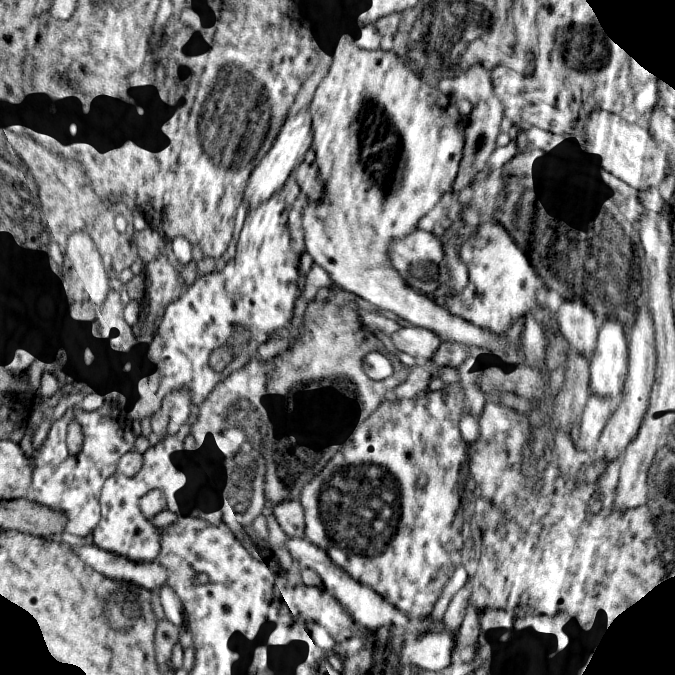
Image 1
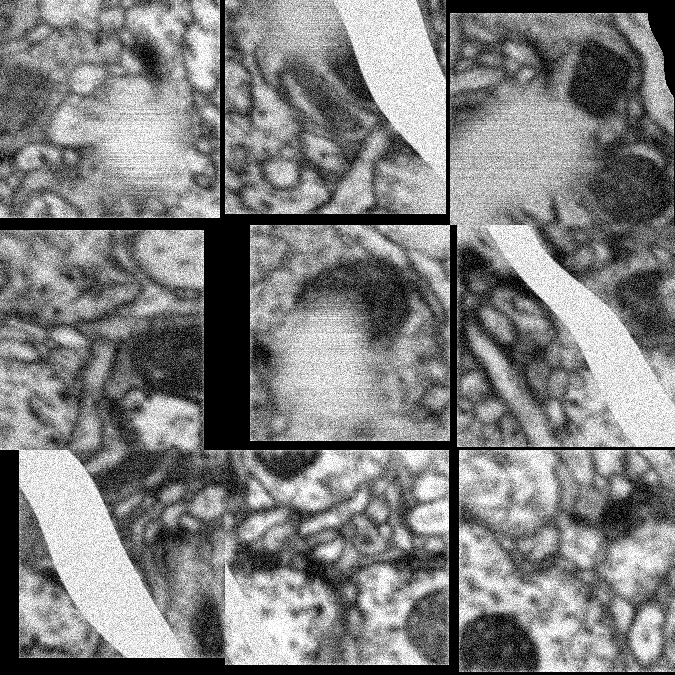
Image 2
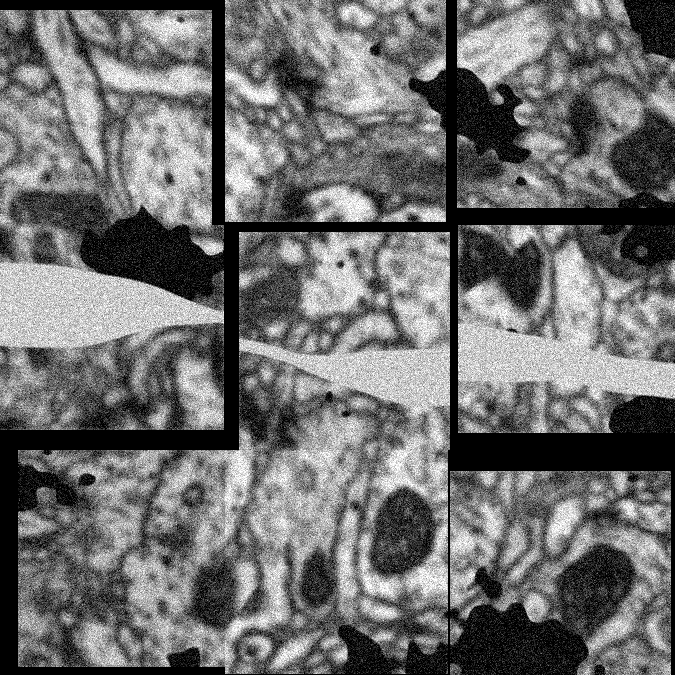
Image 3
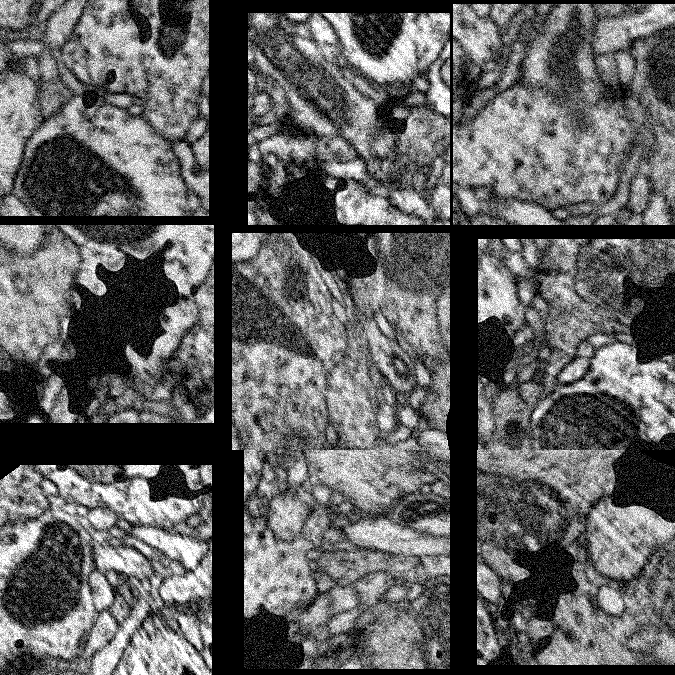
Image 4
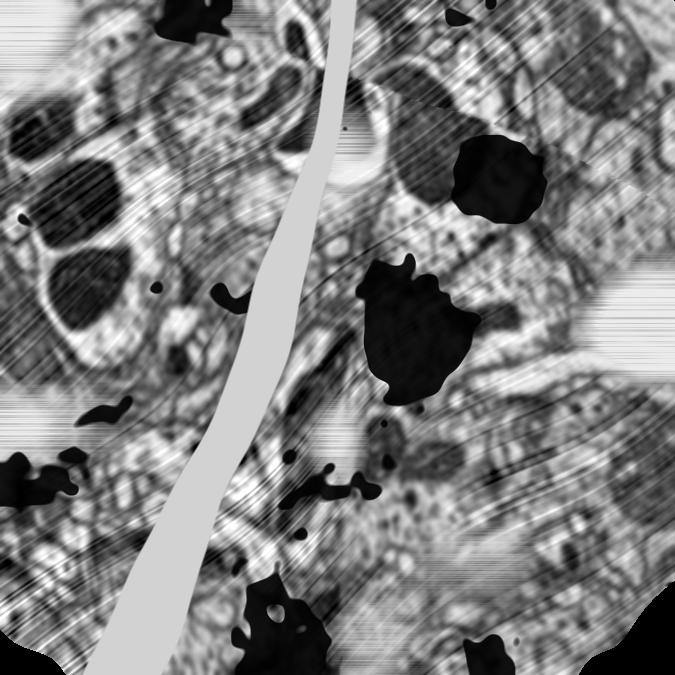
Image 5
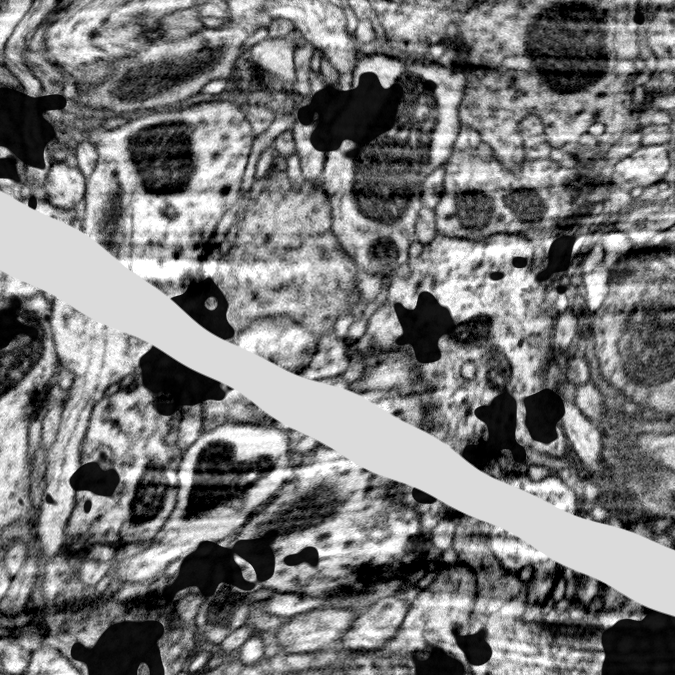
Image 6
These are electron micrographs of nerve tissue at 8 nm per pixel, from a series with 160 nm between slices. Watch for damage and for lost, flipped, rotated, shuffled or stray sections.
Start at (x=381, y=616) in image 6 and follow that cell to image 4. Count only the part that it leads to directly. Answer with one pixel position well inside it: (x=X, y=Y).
(x=486, y=582)

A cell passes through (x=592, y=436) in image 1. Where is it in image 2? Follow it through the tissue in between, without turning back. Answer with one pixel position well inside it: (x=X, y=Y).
(x=581, y=464)

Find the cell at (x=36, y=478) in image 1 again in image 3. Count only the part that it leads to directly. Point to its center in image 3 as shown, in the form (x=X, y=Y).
(x=94, y=644)

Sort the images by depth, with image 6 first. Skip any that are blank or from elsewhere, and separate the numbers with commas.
6, 5, 4, 3, 2, 1

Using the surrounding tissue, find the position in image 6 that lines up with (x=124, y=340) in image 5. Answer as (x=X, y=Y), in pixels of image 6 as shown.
(x=233, y=138)

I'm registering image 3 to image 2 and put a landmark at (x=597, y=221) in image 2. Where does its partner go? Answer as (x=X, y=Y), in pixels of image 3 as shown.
(x=594, y=258)

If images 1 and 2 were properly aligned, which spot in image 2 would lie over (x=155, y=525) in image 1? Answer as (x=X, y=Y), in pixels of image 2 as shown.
(x=293, y=184)

